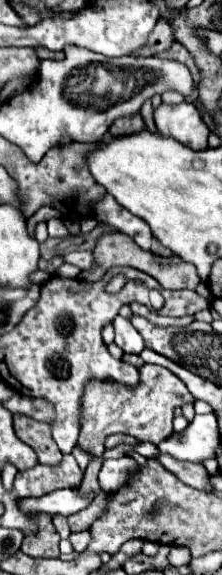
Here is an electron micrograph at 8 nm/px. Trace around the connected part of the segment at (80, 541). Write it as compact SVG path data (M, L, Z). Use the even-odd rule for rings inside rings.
M81 531L81 533L73 533L69 535L69 541L73 543L75 551L85 551L87 543L91 543L91 533L89 531Z

